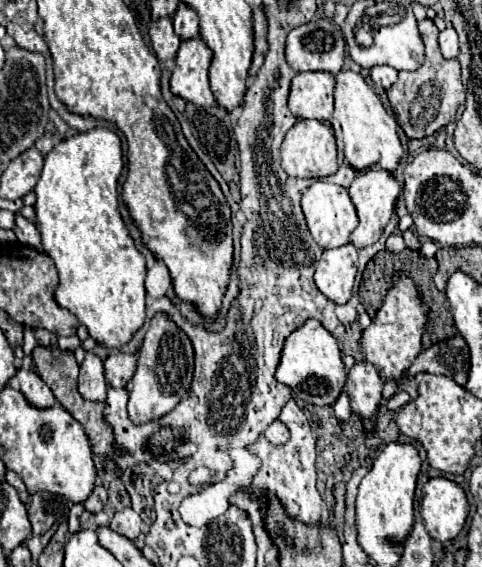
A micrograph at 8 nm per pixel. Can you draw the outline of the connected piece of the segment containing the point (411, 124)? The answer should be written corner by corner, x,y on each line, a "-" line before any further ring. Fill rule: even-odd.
426,18
418,24
418,30
426,46
426,62
422,62
422,66
414,72
400,72
398,82
388,90
388,100
396,114
396,120
410,140
436,134
440,128
444,128
448,122
456,118
460,100
464,100
464,88
460,82
460,64
458,60
444,60
440,56
438,30
434,22

